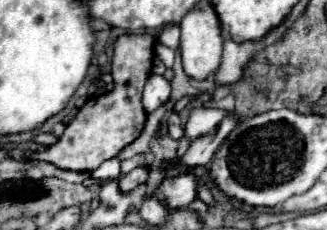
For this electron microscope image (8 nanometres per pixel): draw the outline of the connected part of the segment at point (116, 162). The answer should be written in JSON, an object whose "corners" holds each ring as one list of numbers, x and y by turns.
{"corners":[[117,157,104,161,96,171,91,173,91,176,97,179,116,179,121,173,120,160]]}

